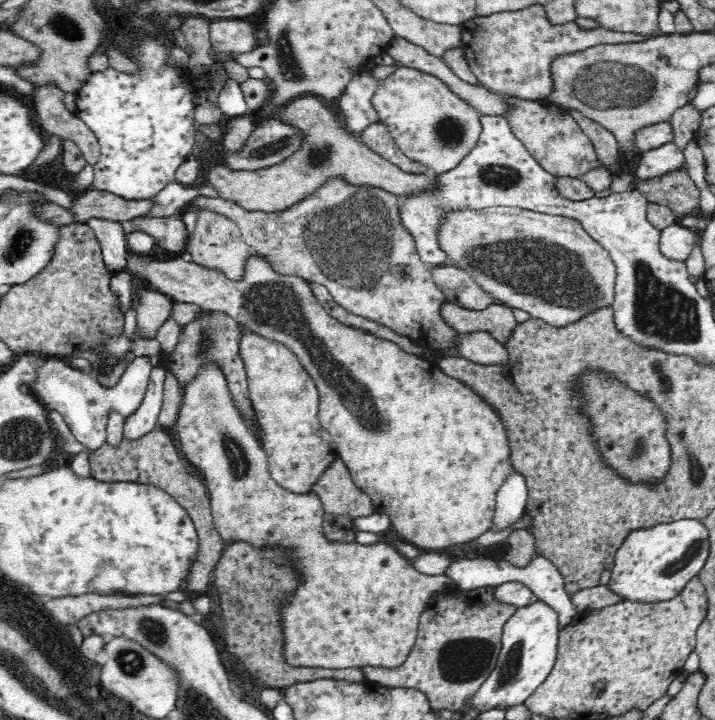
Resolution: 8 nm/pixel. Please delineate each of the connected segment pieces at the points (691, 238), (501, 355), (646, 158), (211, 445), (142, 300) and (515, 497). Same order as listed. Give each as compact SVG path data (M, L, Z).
M677 221L661 228L658 240L658 251L666 260L686 263L693 249L692 244L698 238L690 228Z
M484 333L463 337L462 355L472 362L488 366L501 366L510 362L510 351L493 336Z
M672 141L665 142L656 148L644 151L640 162L637 178L658 176L680 162L685 162L682 151Z
M206 370L202 376L192 382L187 394L183 396L184 400L178 413L178 420L175 420L174 432L178 436L178 440L182 444L178 444L179 451L182 452L182 457L186 458L186 462L193 469L193 472L198 476L202 486L206 489L207 497L211 504L211 513L213 516L213 523L217 534L222 541L222 550L226 552L228 546L238 542L251 542L254 545L262 546L265 543L272 543L280 541L284 545L296 545L298 547L298 560L304 577L306 577L306 584L296 592L295 604L284 610L284 633L287 638L287 659L292 665L301 667L314 667L316 669L324 670L363 670L366 667L380 670L398 670L406 664L408 656L412 654L412 648L417 638L420 618L427 607L430 599L436 592L447 590L448 587L454 586L453 580L446 574L444 575L426 575L420 573L414 568L412 562L409 561L392 543L374 543L372 545L330 545L321 538L319 533L319 524L322 514L320 503L312 496L307 494L296 494L289 491L276 482L272 478L270 470L270 461L268 455L264 452L260 440L252 434L248 427L240 420L238 413L229 401L228 389L226 389L223 376L217 370Z
M138 281L134 291L137 323L144 335L154 338L156 330L171 316L170 297L154 290L148 283Z
M511 472L498 490L490 532L502 534L514 528L524 514L526 501L527 490L524 480L518 474Z

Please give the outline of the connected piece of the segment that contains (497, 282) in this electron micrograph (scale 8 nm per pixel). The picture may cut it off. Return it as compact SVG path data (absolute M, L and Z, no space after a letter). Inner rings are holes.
M460 207L440 210L435 224L435 241L446 261L488 294L495 304L524 309L531 318L553 326L566 326L613 300L616 266L609 251L582 226L579 220L553 217L514 207Z

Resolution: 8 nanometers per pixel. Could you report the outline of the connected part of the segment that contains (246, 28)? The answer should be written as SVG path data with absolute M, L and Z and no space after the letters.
M241 18L212 19L208 31L212 48L220 52L234 52L236 56L253 52L260 47L251 23Z

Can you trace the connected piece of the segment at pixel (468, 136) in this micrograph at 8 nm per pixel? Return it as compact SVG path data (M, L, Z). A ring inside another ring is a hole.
M399 64L377 81L369 101L398 148L436 177L456 166L480 140L480 114L433 74Z

